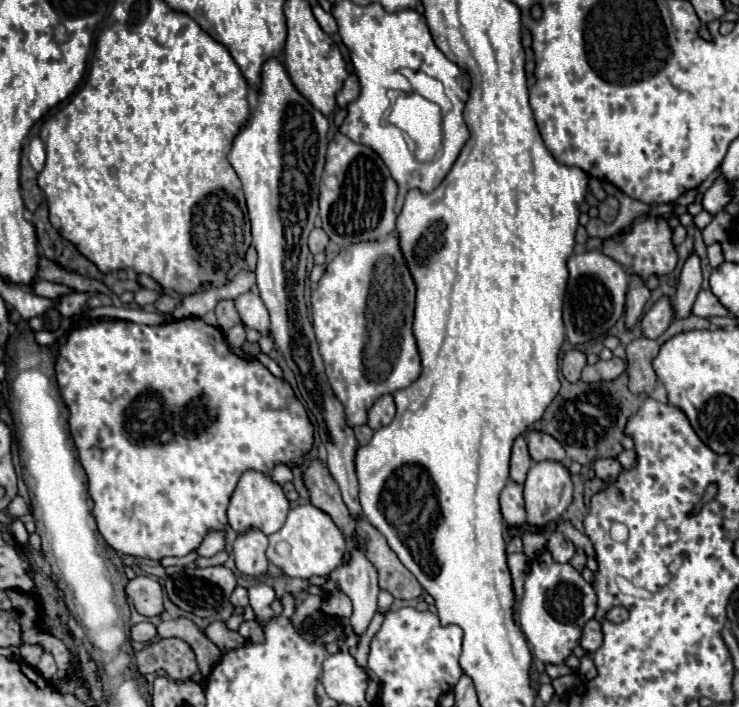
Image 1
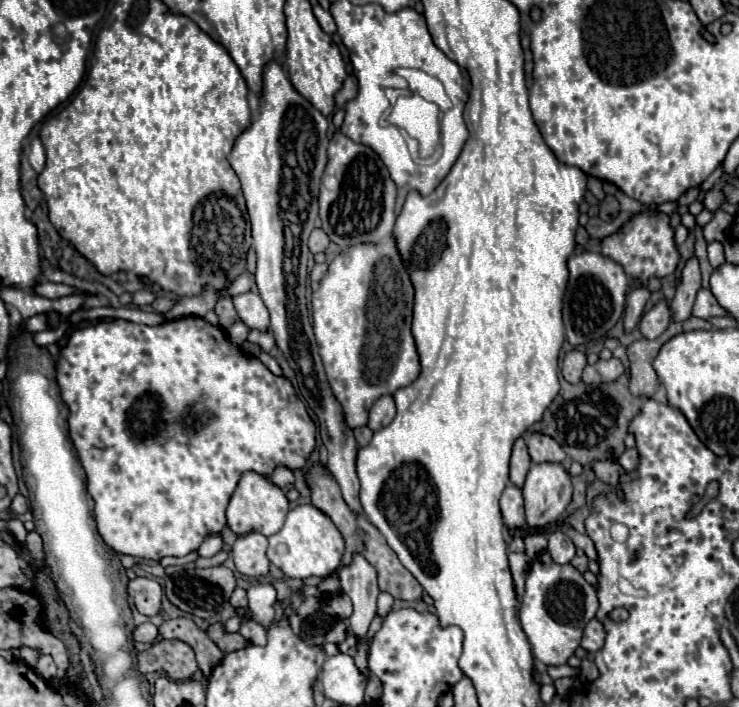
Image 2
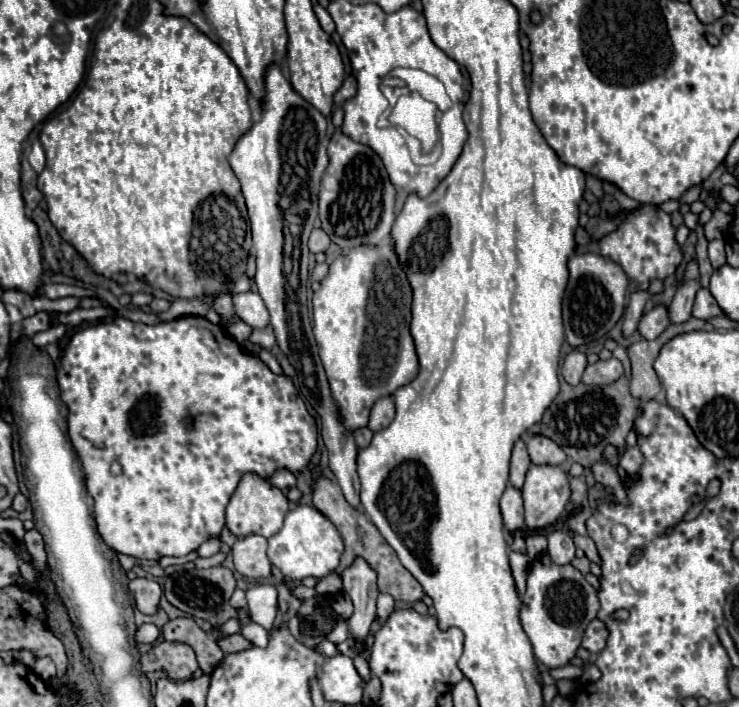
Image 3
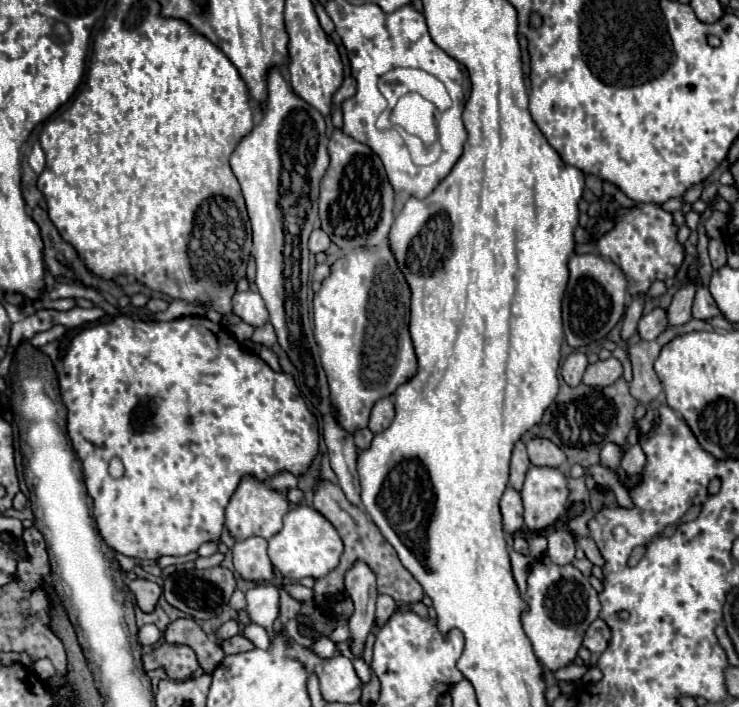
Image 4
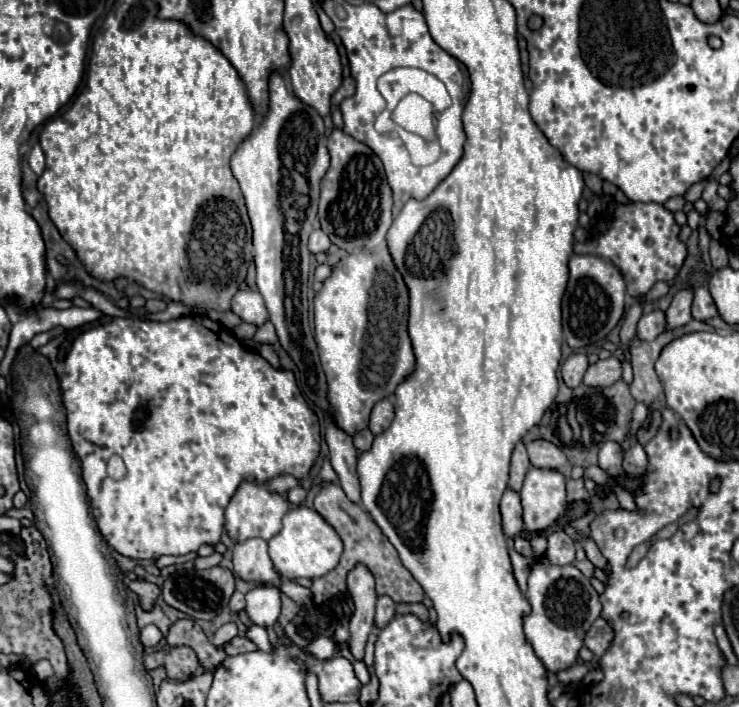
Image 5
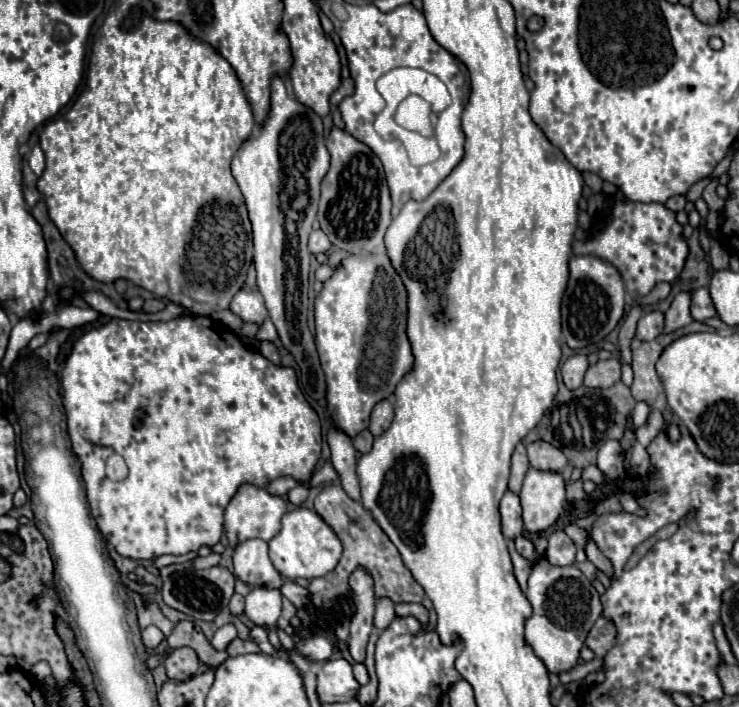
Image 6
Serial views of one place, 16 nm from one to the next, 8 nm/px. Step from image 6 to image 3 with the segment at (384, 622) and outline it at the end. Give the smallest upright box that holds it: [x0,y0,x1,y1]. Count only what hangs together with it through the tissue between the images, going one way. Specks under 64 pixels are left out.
[378,594,394,622]

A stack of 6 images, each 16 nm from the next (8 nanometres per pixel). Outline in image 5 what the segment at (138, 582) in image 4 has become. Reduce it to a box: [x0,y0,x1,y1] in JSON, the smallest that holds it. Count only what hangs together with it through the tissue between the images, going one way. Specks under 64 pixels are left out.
[130,580,160,610]

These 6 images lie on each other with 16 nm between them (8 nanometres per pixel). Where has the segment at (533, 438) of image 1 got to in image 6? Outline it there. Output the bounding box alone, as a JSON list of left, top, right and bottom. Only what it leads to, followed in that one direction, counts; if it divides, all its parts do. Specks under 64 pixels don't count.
[526,440,566,472]

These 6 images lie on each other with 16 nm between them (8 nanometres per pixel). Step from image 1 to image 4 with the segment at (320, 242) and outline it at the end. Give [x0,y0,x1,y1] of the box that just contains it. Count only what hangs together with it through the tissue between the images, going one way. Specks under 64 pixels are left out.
[308,230,330,254]

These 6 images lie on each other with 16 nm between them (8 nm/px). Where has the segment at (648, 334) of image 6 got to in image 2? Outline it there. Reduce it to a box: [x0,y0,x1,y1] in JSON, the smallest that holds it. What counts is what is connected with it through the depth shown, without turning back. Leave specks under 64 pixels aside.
[640,300,672,338]

